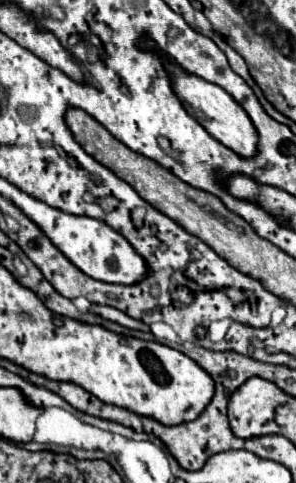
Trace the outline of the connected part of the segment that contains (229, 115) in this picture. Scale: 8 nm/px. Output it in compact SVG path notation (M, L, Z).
M169 65L171 77L173 77L173 89L177 93L177 97L183 101L185 109L217 139L221 141L225 147L229 147L231 151L235 151L239 157L243 159L251 159L255 155L259 155L257 143L259 143L259 133L255 129L255 125L251 123L249 115L243 111L243 107L231 99L231 95L227 91L223 91L219 85L213 85L201 77L195 75L185 75L185 71L181 71L177 65Z

